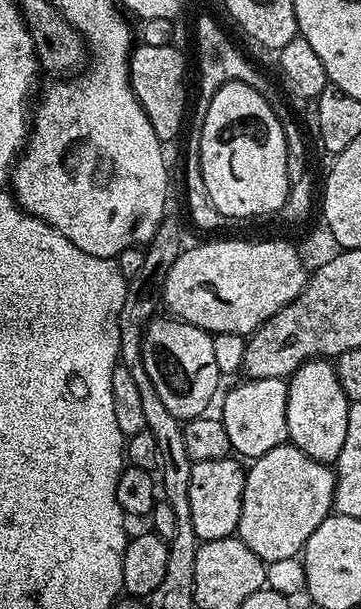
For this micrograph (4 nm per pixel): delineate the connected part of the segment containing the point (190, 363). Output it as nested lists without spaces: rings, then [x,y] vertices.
[[[168,314],[158,315],[145,327],[141,361],[160,401],[178,420],[193,420],[210,411],[209,403],[223,383],[219,366],[215,366],[215,346],[210,333]]]

